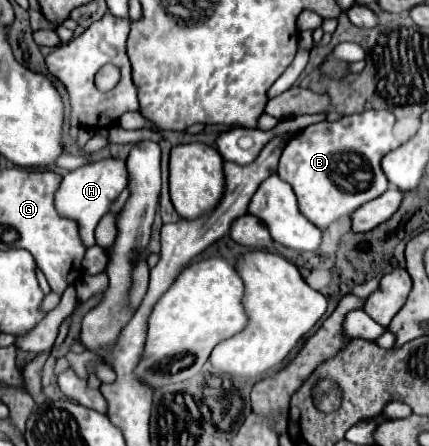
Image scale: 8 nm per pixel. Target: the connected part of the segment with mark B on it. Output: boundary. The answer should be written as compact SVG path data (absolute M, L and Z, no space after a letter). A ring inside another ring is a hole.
M364 111L332 123L314 123L288 141L280 157L278 177L292 185L298 197L298 207L308 221L326 229L338 217L350 215L360 205L380 197L388 189L380 159L400 145L392 133L394 123L396 117L390 111ZM334 179L342 179L342 183L338 185Z

